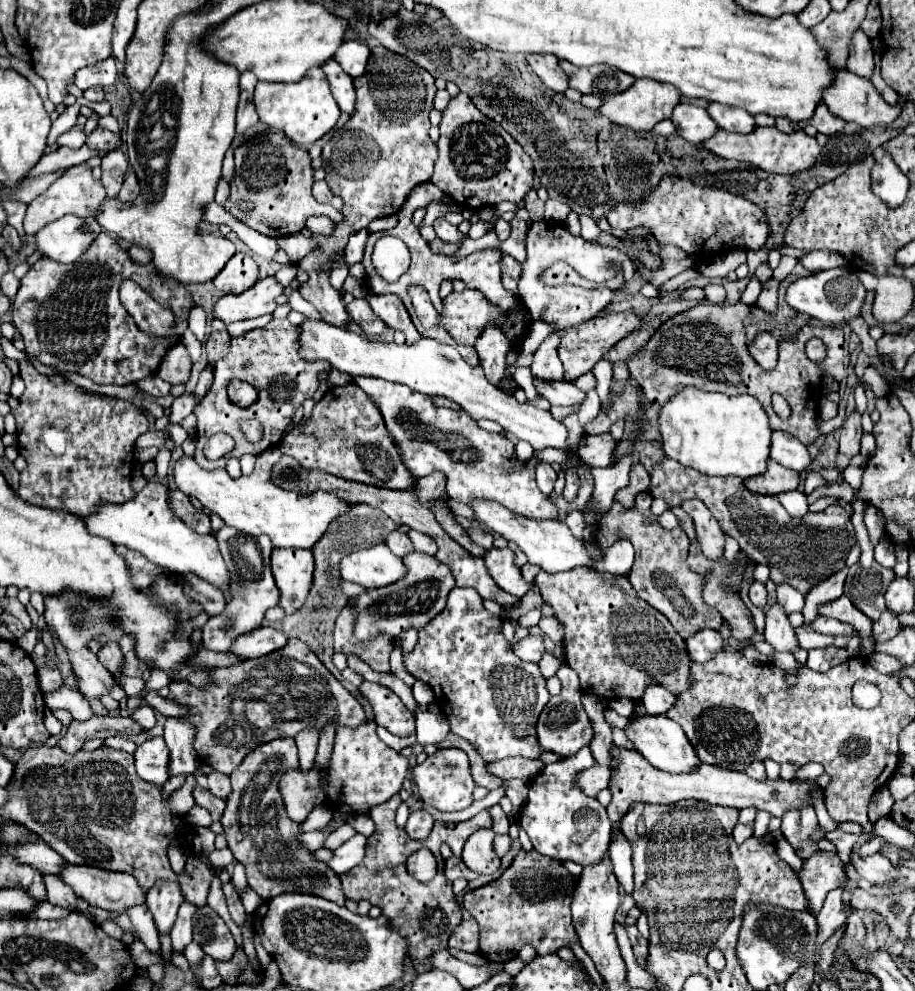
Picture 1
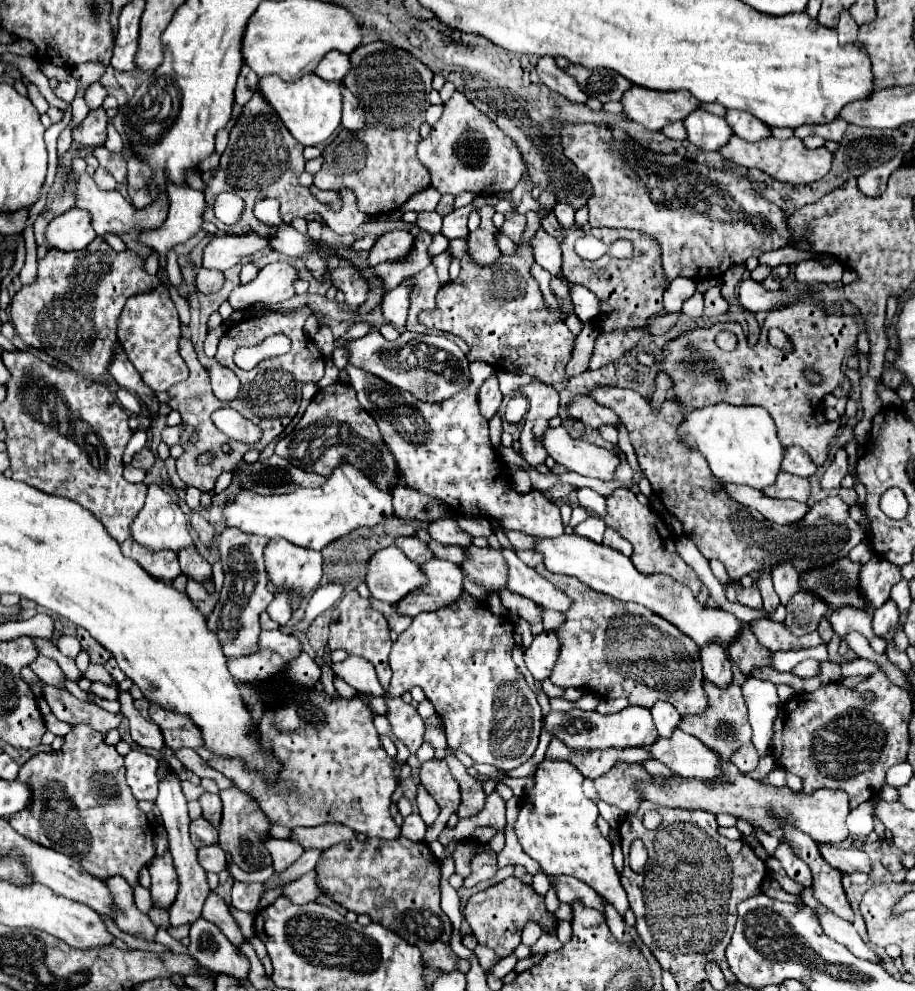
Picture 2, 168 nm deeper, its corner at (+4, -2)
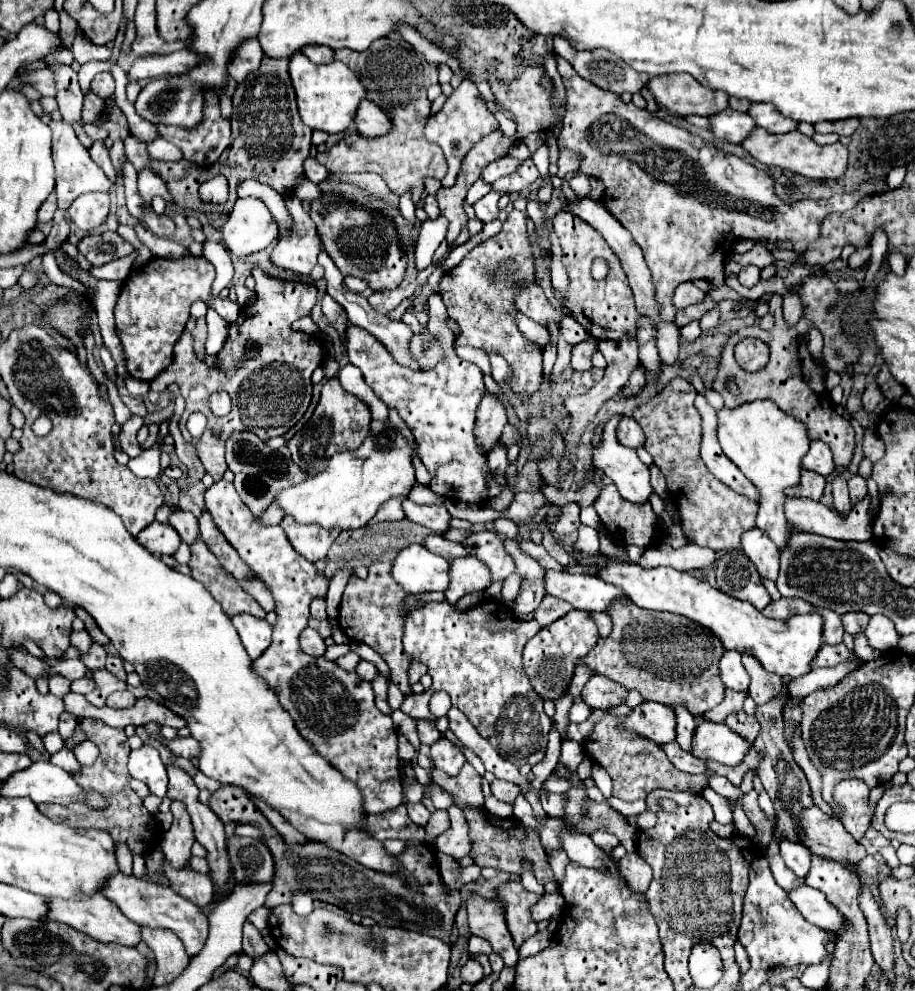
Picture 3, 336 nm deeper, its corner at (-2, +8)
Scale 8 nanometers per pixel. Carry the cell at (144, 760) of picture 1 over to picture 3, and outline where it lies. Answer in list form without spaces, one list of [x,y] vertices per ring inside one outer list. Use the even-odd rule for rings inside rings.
[[[144,745],[130,753],[128,771],[134,779],[140,779],[148,785],[150,793],[156,797],[164,797],[168,791],[168,775],[166,767],[158,755],[158,751],[150,745]]]

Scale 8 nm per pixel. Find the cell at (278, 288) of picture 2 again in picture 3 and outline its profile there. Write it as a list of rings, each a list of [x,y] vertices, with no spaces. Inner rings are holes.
[[[284,195],[288,213],[292,215],[292,227],[288,237],[280,237],[274,251],[272,261],[282,269],[292,269],[294,273],[308,275],[322,251],[320,235],[316,225],[312,223],[308,211],[302,207],[302,201],[294,195]]]

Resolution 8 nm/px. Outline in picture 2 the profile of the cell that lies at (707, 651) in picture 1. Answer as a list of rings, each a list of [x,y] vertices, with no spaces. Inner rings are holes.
[[[716,641],[700,647],[700,661],[704,667],[704,677],[718,687],[726,687],[732,681],[732,669],[728,661],[728,653]]]

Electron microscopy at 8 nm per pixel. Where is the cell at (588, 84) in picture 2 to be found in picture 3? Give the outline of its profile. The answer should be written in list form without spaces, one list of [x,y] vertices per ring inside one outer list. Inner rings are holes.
[[[554,37],[554,51],[564,57],[580,77],[586,81],[614,91],[614,93],[636,93],[648,83],[648,75],[632,71],[622,59],[616,59],[610,51],[576,51],[566,39]]]

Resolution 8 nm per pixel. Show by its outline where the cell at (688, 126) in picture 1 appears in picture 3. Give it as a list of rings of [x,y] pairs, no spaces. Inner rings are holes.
[[[734,109],[716,113],[710,117],[710,121],[712,121],[712,127],[710,127],[712,133],[730,143],[742,143],[756,127],[754,119],[748,113],[740,113]]]

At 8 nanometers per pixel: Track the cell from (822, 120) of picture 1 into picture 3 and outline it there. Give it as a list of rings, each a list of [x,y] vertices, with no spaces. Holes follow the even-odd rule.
[[[852,117],[846,121],[836,121],[836,123],[816,123],[816,131],[818,133],[836,133],[836,135],[852,135],[856,131],[856,127],[860,125],[860,119]]]

